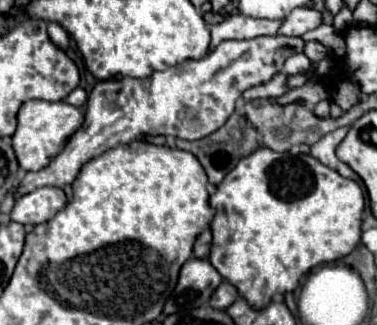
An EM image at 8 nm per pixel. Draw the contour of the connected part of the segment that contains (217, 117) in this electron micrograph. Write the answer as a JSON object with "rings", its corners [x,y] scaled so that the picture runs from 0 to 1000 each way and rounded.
{"rings":[[[721,108],[663,126],[589,126],[541,182],[488,188],[387,243],[324,237],[265,249],[233,298],[223,385],[186,422],[170,465],[111,526],[74,526],[37,588],[58,606],[117,569],[170,575],[207,545],[218,508],[239,489],[318,440],[361,434],[377,415],[456,415],[477,428],[552,422],[605,372],[626,305],[658,268],[716,249],[748,218],[748,200],[769,169],[801,157],[806,126],[796,114]]]}

